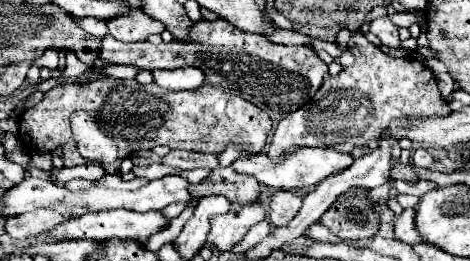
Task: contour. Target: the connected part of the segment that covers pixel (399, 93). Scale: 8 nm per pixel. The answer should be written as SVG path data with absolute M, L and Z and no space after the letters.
M351 32L355 42L351 48L355 64L341 70L337 76L327 76L313 96L313 102L285 116L271 140L267 154L277 158L293 146L309 148L335 148L337 152L353 152L357 146L367 146L381 136L381 130L393 118L423 118L423 116L449 116L451 108L441 98L433 72L415 58L393 58L381 52L371 42L361 42L361 32Z

